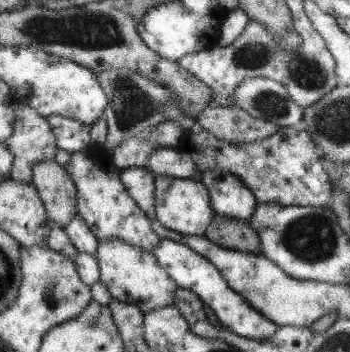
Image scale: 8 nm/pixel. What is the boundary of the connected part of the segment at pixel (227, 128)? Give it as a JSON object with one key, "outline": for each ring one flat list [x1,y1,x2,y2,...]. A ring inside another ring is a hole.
{"outline":[[206,107,196,123,214,137,231,144,258,141,281,131,281,127,252,118,236,107]]}

